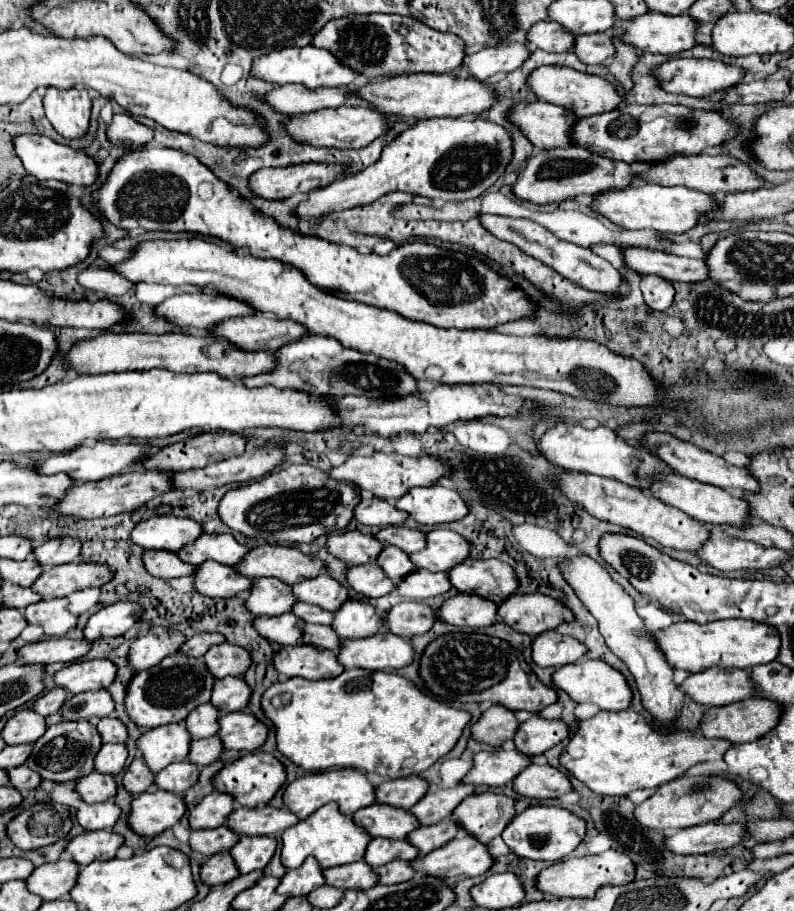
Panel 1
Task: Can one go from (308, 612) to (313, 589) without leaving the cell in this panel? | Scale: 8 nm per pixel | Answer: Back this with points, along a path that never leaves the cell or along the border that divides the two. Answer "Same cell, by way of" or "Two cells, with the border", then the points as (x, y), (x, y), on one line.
Two cells, with the border (298, 601), (306, 602), (307, 604), (314, 604), (315, 606), (320, 606), (323, 610), (334, 612)

